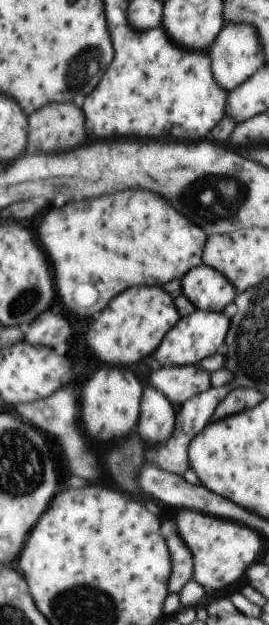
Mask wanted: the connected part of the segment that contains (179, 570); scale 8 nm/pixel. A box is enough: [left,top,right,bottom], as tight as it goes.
[168,533,193,594]

